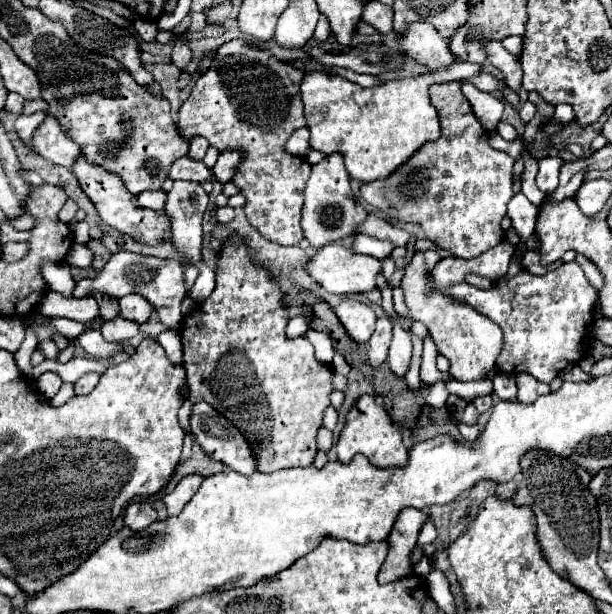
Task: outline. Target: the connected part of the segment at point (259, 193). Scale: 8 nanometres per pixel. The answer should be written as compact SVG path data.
M233 39L217 49L209 71L197 79L177 117L179 137L187 139L187 143L195 137L205 137L219 153L243 153L233 177L239 193L247 199L243 211L265 239L279 245L299 245L303 239L303 187L309 179L311 163L285 151L285 141L305 125L299 91L303 75L303 69L279 61L271 51L245 39Z

